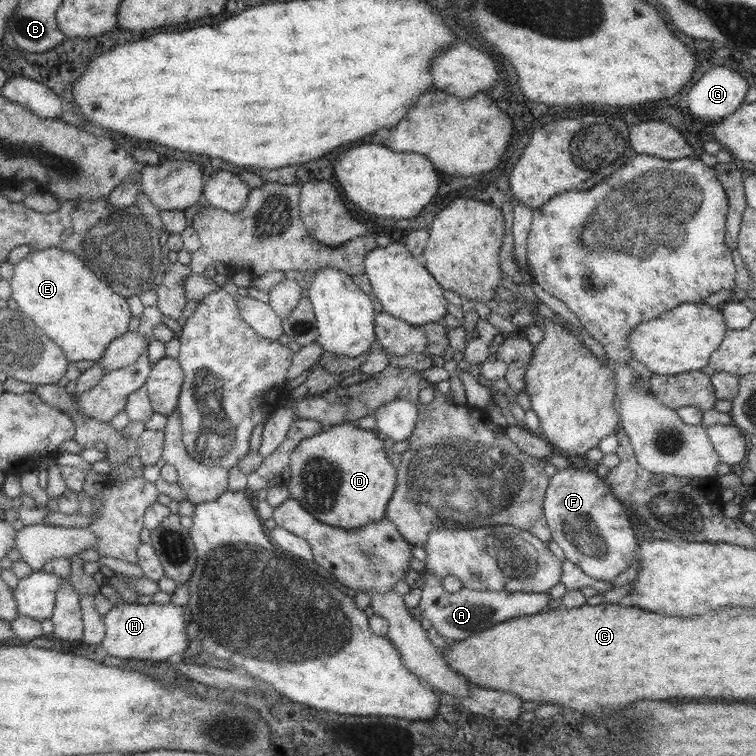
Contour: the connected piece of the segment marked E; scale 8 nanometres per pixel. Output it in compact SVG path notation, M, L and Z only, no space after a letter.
M51 247L34 251L14 267L10 280L11 297L18 303L18 308L60 346L69 362L98 362L108 345L129 331L128 323L133 314L127 299L116 294L76 254Z

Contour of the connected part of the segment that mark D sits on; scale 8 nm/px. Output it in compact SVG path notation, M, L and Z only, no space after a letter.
M357 421L343 422L328 430L301 440L290 453L291 480L287 485L295 498L314 518L341 529L357 529L379 521L386 514L388 503L396 490L397 466L388 457L383 440L371 430L364 430Z

